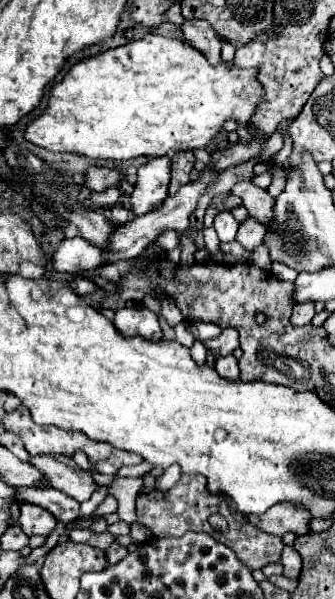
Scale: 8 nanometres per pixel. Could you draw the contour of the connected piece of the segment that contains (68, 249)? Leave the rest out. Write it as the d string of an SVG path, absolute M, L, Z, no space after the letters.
M81 236L67 238L53 252L53 270L67 274L81 274L85 270L95 270L101 266L103 250L89 244Z

